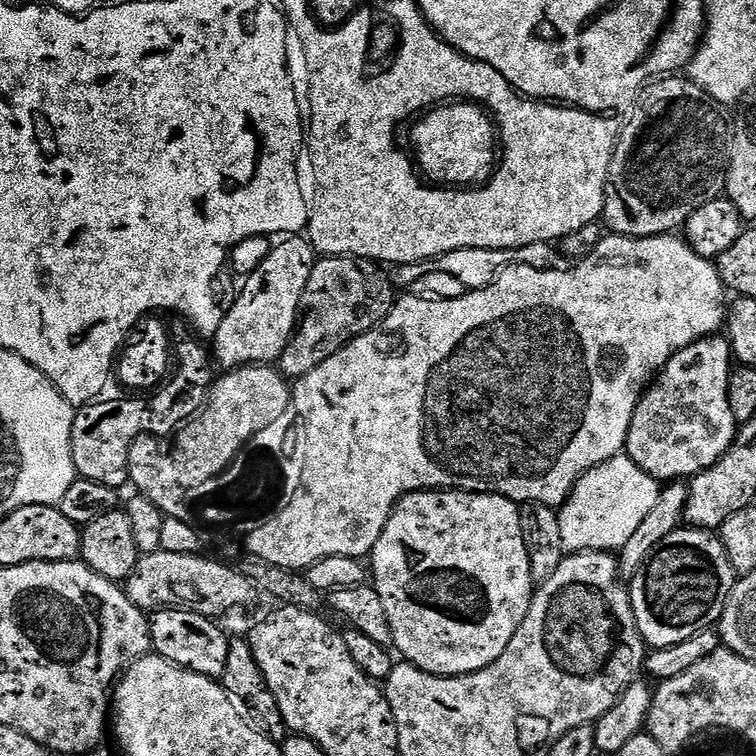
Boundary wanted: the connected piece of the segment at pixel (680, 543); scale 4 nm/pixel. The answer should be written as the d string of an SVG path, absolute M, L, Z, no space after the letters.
M681 526L662 538L662 542L650 550L646 562L642 562L642 566L630 578L634 622L638 624L645 645L652 650L678 646L678 642L686 642L686 638L698 634L703 628L713 627L719 621L726 598L737 579L738 574L726 554L726 546L722 546L715 531Z

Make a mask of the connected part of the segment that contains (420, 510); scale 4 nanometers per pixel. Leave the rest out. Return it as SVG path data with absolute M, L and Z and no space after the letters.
M459 490L412 492L401 498L370 553L370 561L372 560L370 580L382 598L382 606L386 606L386 618L390 618L390 630L395 651L397 653L400 651L404 655L401 657L407 663L435 676L465 676L490 666L499 658L502 650L506 650L506 646L510 646L510 638L514 638L514 634L518 634L518 626L522 626L532 605L534 595L532 556L528 552L531 552L530 546L522 538L520 505L515 500L508 500L505 496L489 492L461 492Z

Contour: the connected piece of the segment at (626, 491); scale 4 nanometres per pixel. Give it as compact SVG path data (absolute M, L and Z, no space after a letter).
M621 454L594 466L574 486L568 499L559 505L560 544L565 553L607 552L618 550L638 530L658 502L662 487L646 470L642 470L628 455Z

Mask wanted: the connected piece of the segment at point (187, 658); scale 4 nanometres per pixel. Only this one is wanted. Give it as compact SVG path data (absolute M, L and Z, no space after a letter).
M162 608L150 616L148 629L152 635L155 655L166 658L179 668L190 670L194 674L219 678L226 670L229 633L219 628L211 616L203 616L185 608Z

